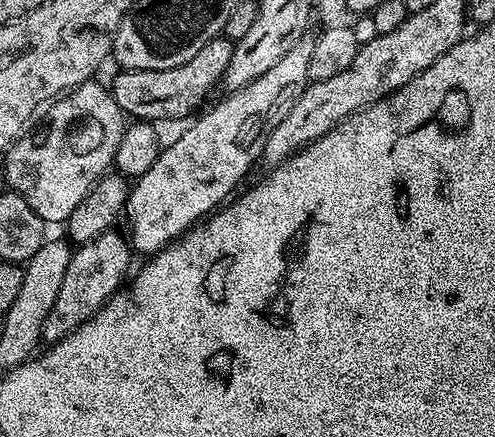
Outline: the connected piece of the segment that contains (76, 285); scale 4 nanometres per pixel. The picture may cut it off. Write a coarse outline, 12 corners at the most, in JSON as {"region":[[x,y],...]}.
{"region":[[118,230],[71,251],[42,340],[91,320],[131,271]]}

